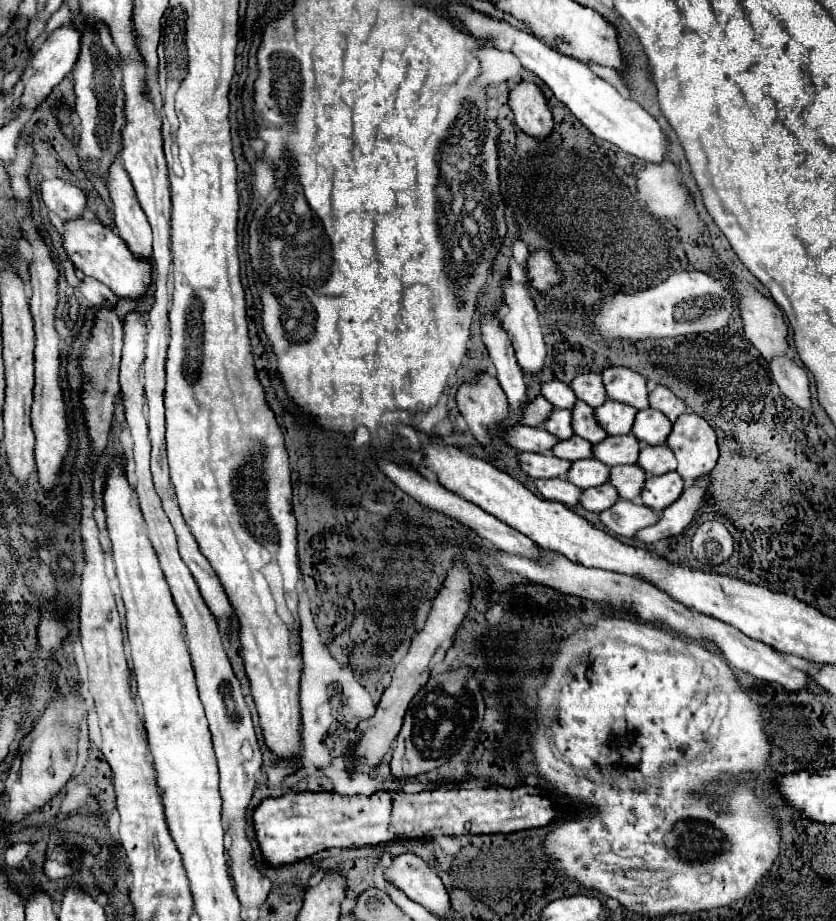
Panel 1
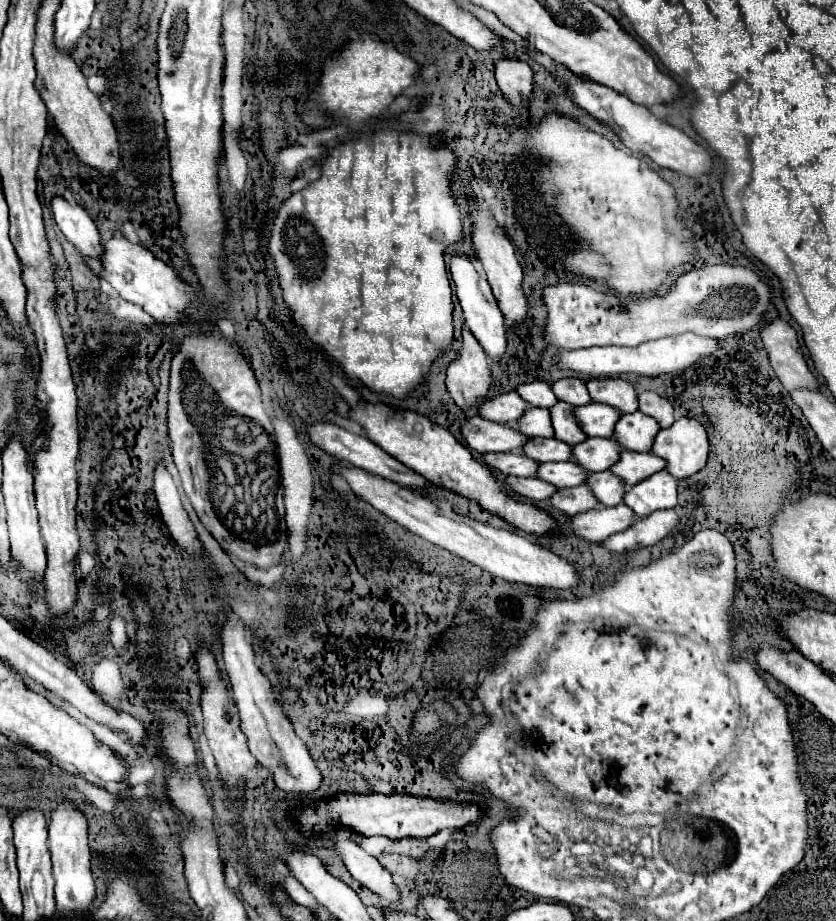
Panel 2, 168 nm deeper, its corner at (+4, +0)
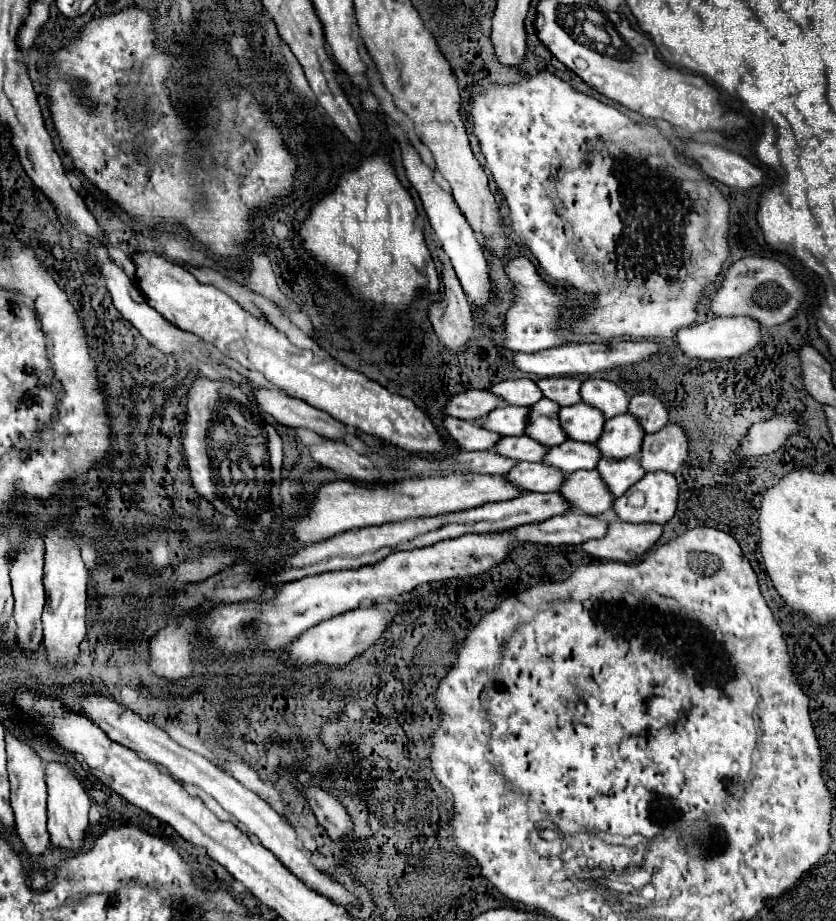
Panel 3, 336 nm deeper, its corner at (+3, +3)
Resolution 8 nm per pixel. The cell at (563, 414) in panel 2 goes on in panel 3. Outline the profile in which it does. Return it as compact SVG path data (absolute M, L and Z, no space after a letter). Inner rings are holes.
M541 398L529 408L529 420L525 428L525 436L533 438L543 446L557 446L565 440L565 432L557 424L557 404Z

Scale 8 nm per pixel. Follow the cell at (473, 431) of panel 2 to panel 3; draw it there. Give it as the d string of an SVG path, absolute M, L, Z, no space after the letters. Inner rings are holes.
M447 416L443 418L443 426L461 450L489 450L499 440L499 436L493 436L491 432L485 432L479 424L471 424L467 420Z

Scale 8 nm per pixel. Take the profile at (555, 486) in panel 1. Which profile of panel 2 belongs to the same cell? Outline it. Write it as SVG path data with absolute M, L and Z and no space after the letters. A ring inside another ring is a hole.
M508 477L508 483L510 483L510 487L516 493L520 493L520 495L532 499L532 501L550 499L558 491L558 487L552 487L550 483L546 483L546 481L538 479L538 477L530 477L530 479L524 479L524 477Z

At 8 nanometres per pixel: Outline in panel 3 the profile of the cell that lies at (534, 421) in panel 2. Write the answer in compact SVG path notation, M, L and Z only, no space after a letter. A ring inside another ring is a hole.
M499 404L481 420L481 426L499 436L521 436L521 428L525 428L525 412L529 412L529 408Z

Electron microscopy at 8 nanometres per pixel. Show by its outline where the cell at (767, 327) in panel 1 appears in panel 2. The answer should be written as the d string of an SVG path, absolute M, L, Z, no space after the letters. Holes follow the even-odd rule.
M768 321L760 331L760 339L764 343L770 365L786 391L792 391L796 387L818 389L818 381L806 367L796 331L786 321Z

